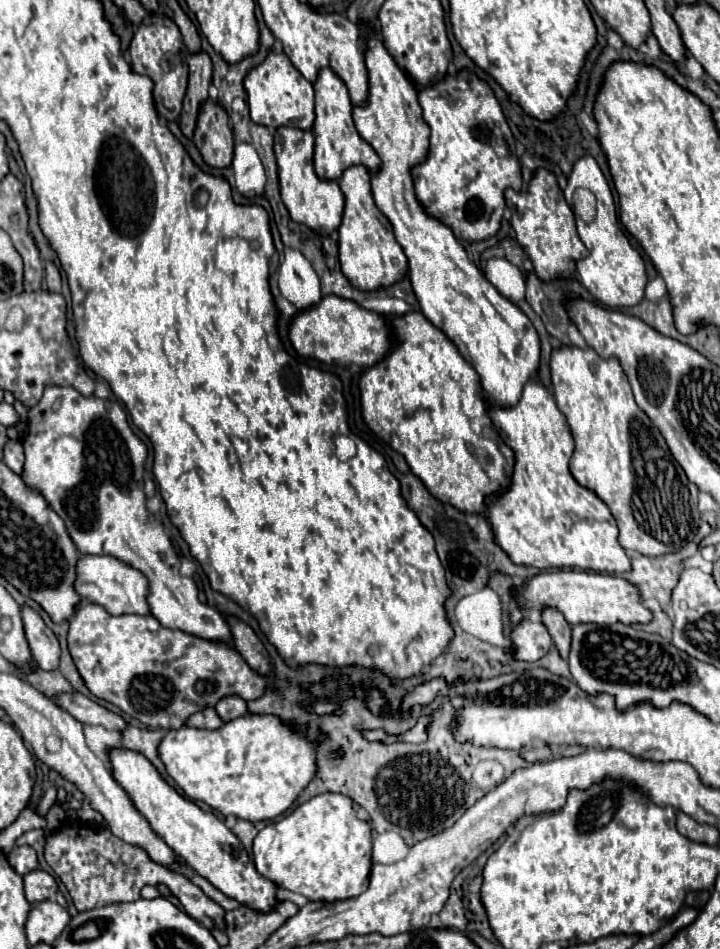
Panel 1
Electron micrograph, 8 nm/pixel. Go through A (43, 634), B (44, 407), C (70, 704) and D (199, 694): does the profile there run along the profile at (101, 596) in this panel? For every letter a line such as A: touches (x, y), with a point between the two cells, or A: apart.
A: apart
B: touches (129, 567)
C: apart
D: touches (110, 613)

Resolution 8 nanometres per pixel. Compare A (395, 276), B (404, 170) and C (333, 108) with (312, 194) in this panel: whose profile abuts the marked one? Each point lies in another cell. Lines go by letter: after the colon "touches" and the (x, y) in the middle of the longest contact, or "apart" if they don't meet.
A: touches (344, 205)
B: apart
C: touches (313, 162)

